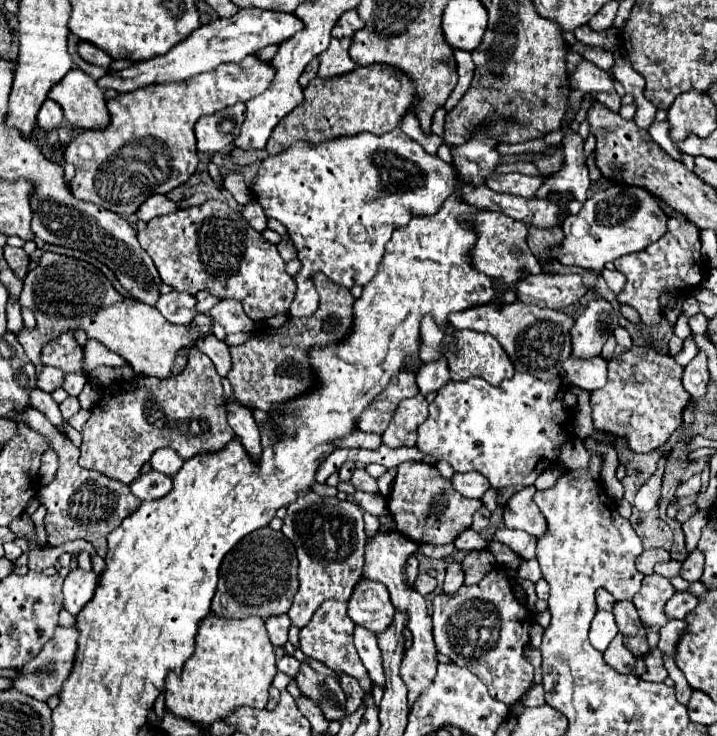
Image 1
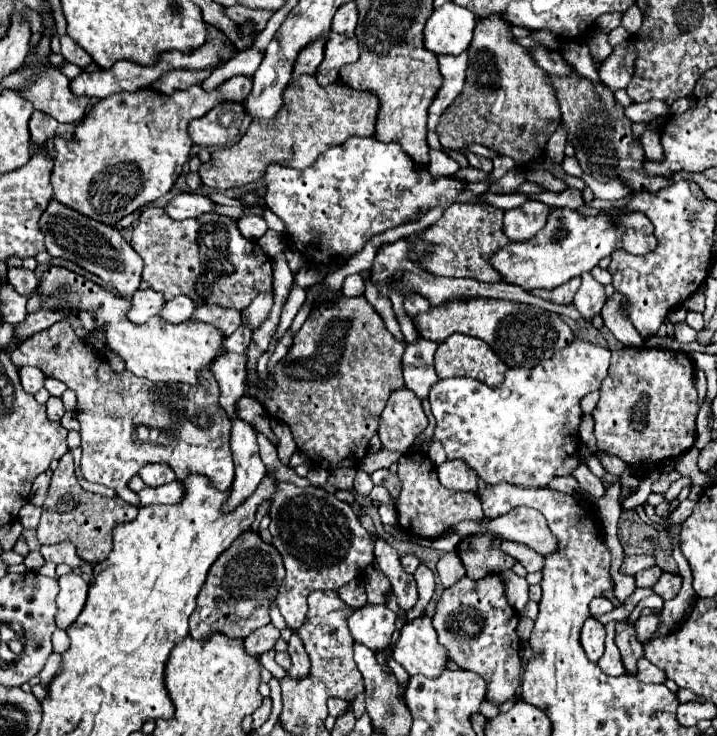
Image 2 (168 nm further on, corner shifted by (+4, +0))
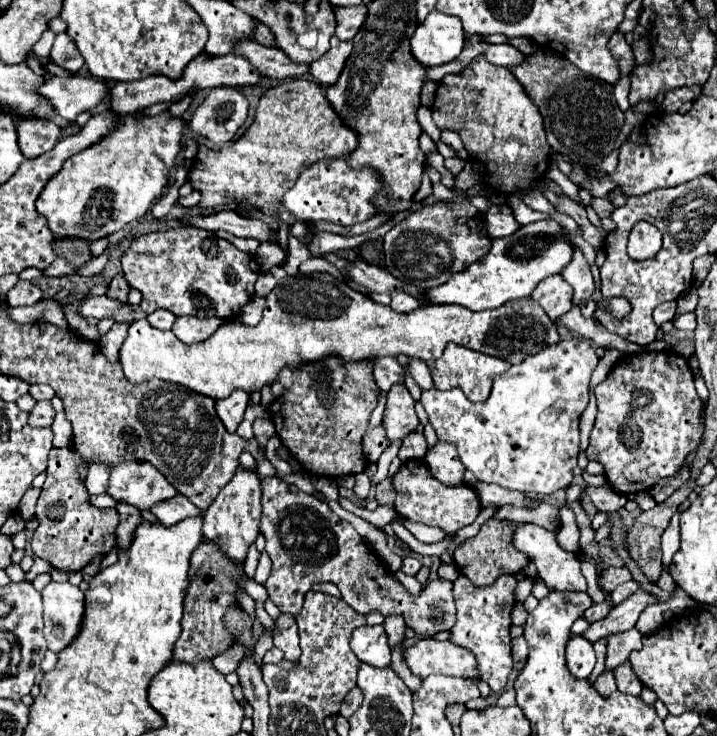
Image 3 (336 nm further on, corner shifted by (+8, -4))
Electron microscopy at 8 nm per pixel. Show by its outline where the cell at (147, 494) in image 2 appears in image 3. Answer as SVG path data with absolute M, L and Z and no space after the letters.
M177 494L175 498L153 506L151 512L157 516L157 520L163 526L173 526L191 516L203 516L203 512L199 508L195 508L187 498L183 498L183 494Z

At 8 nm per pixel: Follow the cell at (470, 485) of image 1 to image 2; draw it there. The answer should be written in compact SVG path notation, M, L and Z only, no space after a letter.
M447 460L445 464L437 468L437 472L439 472L439 482L445 488L455 490L455 492L477 492L479 476L467 464Z

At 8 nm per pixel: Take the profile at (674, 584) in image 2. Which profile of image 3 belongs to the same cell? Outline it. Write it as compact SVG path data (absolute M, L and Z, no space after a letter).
M637 590L635 594L631 594L627 600L623 600L621 604L613 606L609 616L591 624L585 632L583 632L583 638L587 638L591 644L595 644L597 640L601 638L607 638L611 634L619 634L619 632L625 632L625 630L631 630L641 614L641 610L649 604L655 604L657 598L643 592L643 590Z

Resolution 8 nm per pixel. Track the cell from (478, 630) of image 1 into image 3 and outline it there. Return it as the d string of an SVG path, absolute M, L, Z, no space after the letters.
M459 574L459 578L453 582L453 596L457 602L457 624L451 630L453 642L475 654L481 680L487 682L493 692L503 692L513 668L509 614L515 606L515 584L517 580L513 576L499 576L493 586L481 588L469 582L469 578L463 574Z

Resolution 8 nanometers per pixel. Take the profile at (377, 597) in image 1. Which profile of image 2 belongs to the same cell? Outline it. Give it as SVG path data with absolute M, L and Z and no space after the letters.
M365 604L355 608L349 616L349 630L355 642L377 652L389 646L391 634L395 632L395 618L395 612L391 612L385 604Z

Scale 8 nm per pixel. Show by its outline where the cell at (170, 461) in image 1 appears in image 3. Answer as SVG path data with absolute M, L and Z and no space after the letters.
M121 462L111 470L105 494L137 510L151 510L151 506L173 498L177 490L149 462Z

